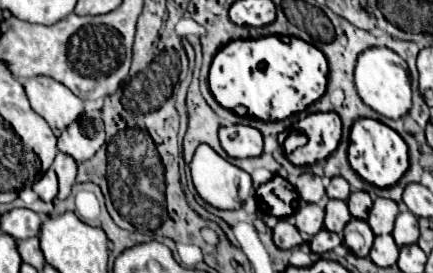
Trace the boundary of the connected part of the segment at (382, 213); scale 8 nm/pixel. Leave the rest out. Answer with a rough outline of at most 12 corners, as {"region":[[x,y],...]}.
{"region":[[375,199],[369,227],[375,235],[391,233],[399,205]]}

